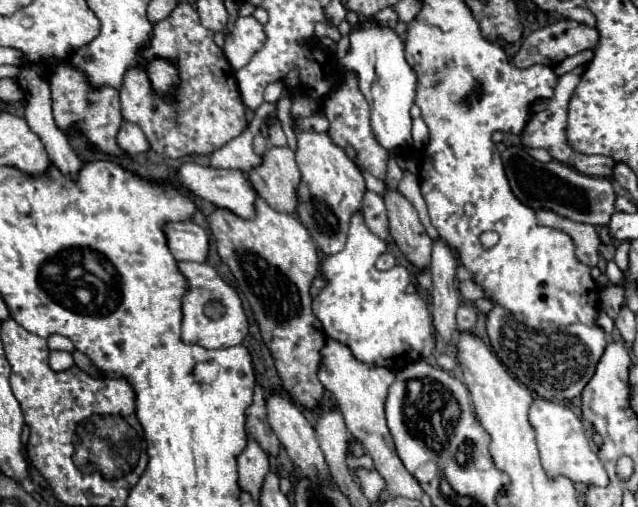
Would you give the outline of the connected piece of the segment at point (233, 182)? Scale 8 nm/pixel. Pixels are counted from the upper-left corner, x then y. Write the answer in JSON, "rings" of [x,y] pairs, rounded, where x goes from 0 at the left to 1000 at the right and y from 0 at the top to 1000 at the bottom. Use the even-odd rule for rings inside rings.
{"rings":[[[288,321],[279,337],[279,353],[282,353],[285,369],[292,369],[298,381],[335,400],[345,412],[357,412],[379,432],[401,428],[398,396],[401,396],[404,381],[401,381],[401,373],[395,373],[395,357],[392,357],[389,341],[382,341],[379,333],[335,333],[335,329],[313,329],[307,321]]]}

